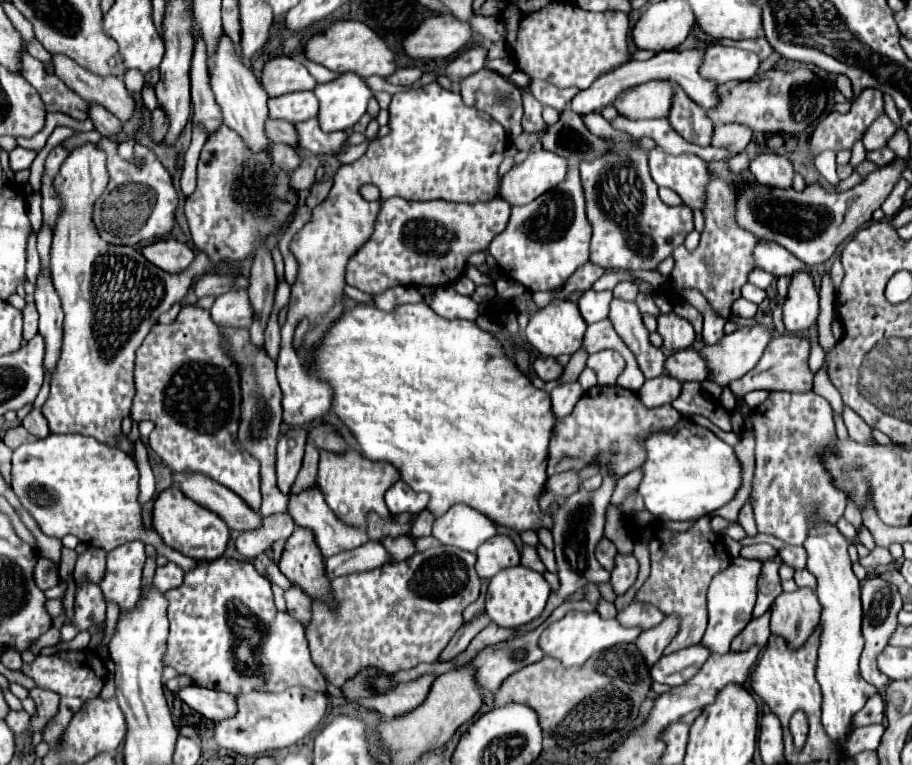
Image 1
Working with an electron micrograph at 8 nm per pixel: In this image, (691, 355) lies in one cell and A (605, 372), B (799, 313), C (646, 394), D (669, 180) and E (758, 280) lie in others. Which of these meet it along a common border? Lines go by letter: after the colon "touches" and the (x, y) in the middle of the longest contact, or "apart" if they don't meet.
A: apart
B: apart
C: touches (673, 377)
D: apart
E: apart

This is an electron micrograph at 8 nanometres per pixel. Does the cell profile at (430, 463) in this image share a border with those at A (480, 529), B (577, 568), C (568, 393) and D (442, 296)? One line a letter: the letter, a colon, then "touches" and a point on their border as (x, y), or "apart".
A: touches (471, 507)
B: touches (552, 515)
C: touches (552, 407)
D: touches (448, 317)

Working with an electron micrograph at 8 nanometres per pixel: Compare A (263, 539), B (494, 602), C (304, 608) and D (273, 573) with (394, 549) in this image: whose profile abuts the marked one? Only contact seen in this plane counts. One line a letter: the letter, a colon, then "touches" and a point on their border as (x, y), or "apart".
A: apart
B: apart
C: apart
D: apart

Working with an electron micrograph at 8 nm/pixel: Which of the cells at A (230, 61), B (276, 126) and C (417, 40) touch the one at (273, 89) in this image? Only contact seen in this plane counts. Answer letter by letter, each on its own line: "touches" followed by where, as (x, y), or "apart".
A: touches (263, 88)
B: apart
C: apart

